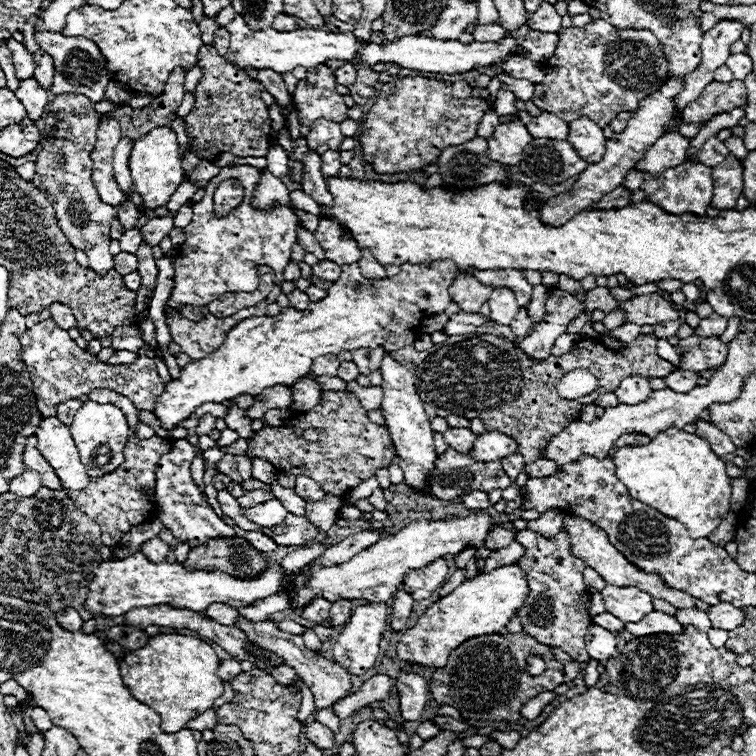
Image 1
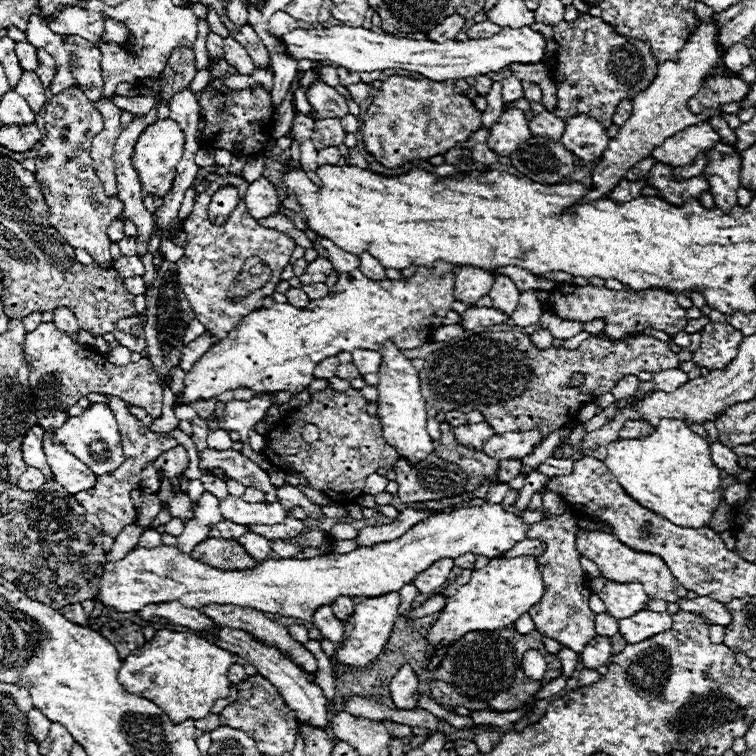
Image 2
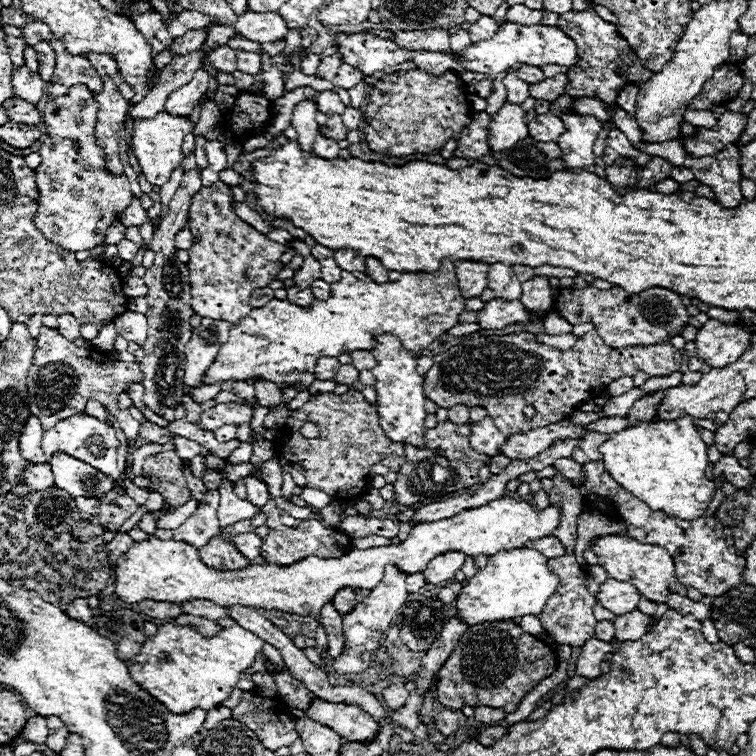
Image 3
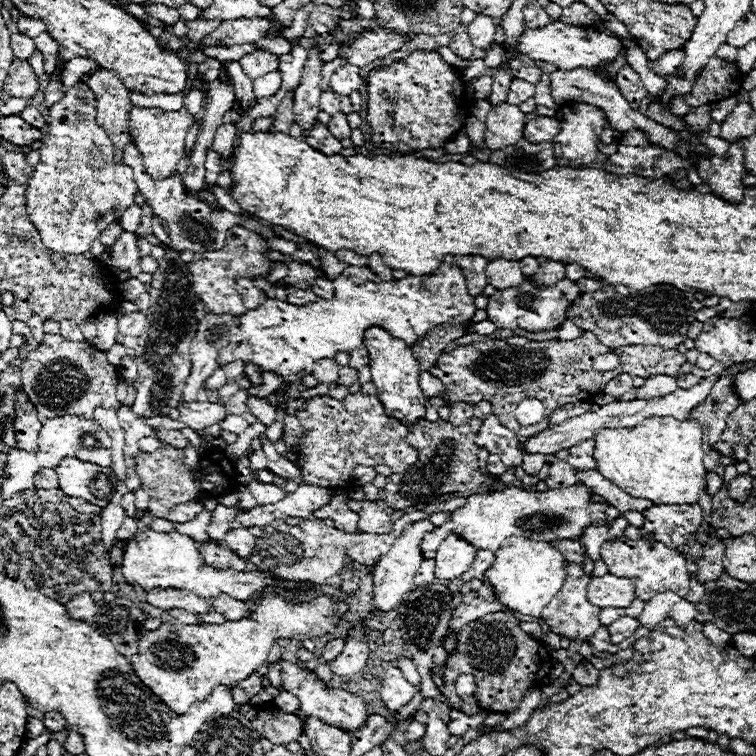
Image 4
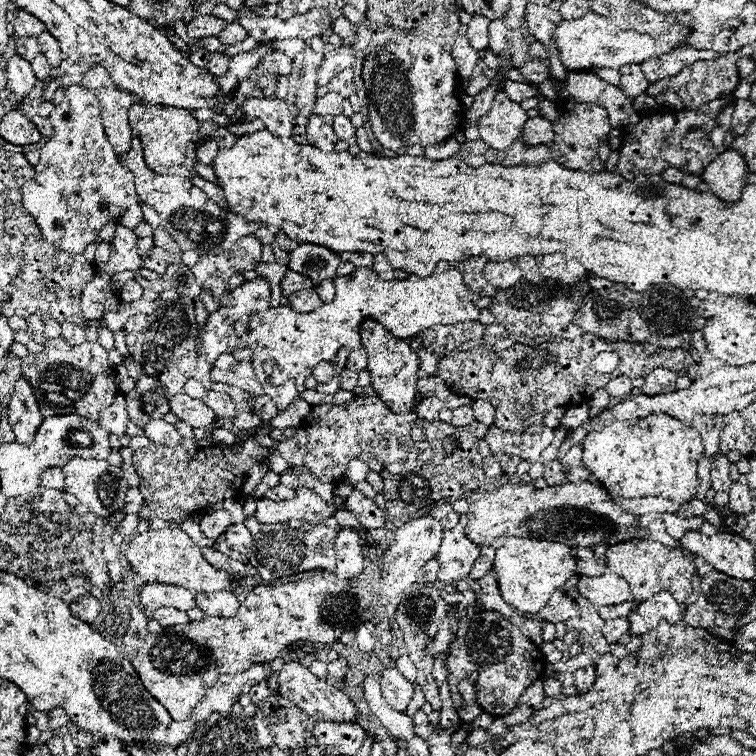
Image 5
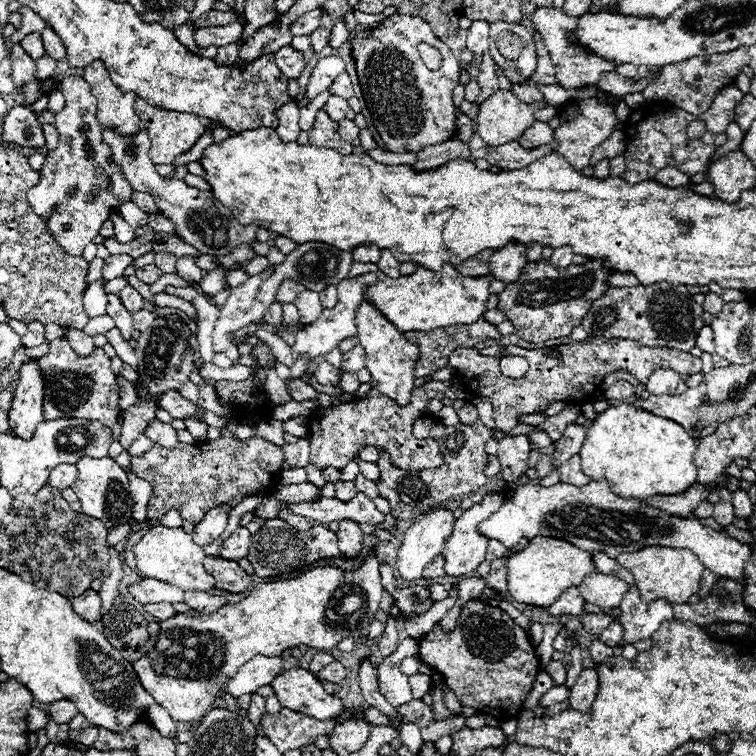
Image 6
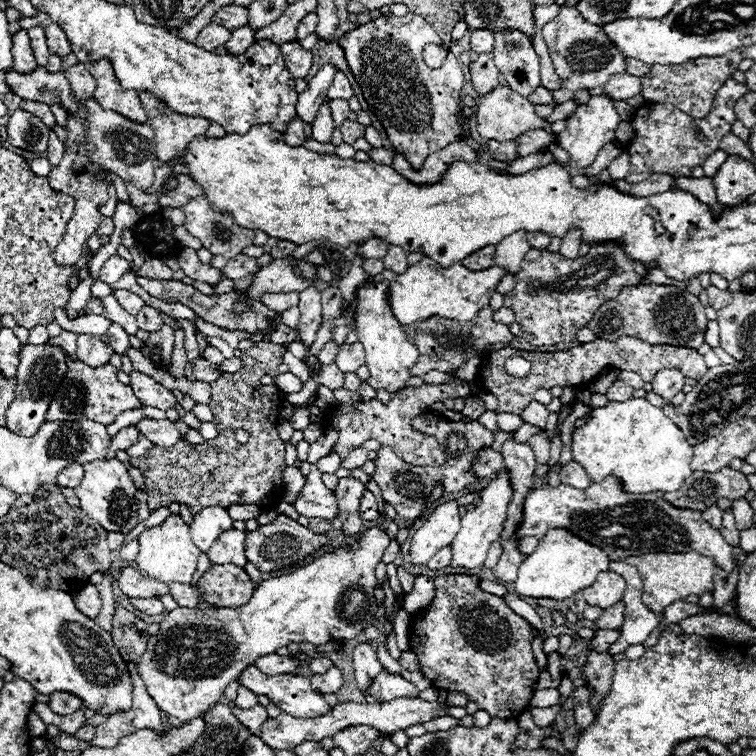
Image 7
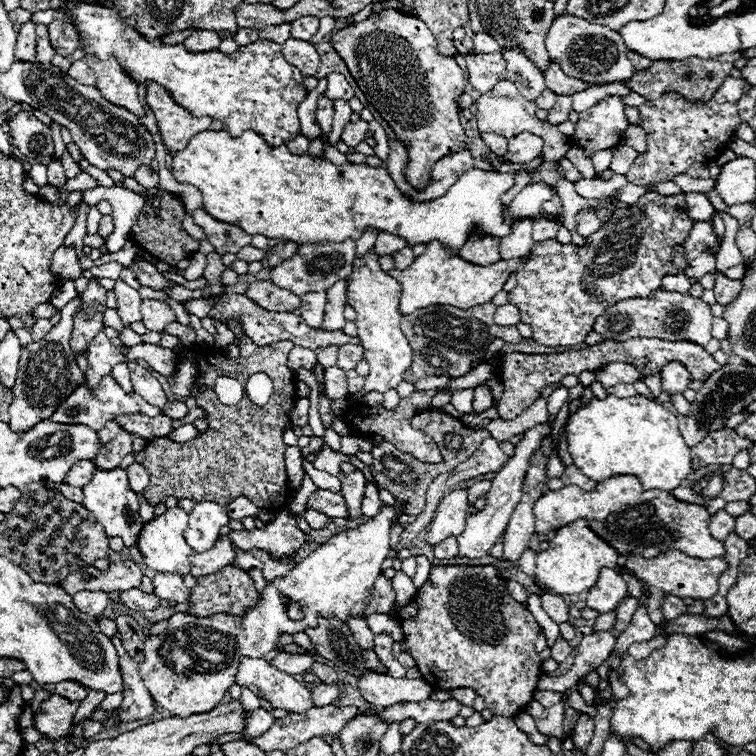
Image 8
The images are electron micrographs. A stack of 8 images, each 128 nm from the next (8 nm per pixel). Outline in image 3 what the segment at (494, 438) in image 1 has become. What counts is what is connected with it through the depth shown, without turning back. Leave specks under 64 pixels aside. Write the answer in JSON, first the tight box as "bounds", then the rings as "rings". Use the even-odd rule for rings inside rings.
{"bounds":[500,420,582,460],"rings":[[[562,420],[558,424],[534,428],[524,434],[512,434],[512,438],[508,436],[508,440],[500,446],[500,452],[510,460],[532,458],[532,456],[548,450],[548,446],[552,446],[554,440],[578,438],[580,432],[582,432],[582,426],[574,426],[570,420]]]}

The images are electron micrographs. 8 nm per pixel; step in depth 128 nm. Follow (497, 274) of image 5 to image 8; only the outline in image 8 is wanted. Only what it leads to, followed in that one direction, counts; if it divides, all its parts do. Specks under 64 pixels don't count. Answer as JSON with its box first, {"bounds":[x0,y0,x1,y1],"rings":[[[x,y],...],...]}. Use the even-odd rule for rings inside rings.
{"bounds":[500,220,534,260],"rings":[[[520,220],[514,222],[512,234],[508,238],[500,240],[500,258],[510,260],[510,258],[526,258],[534,246],[532,236],[532,222],[530,220]]]}

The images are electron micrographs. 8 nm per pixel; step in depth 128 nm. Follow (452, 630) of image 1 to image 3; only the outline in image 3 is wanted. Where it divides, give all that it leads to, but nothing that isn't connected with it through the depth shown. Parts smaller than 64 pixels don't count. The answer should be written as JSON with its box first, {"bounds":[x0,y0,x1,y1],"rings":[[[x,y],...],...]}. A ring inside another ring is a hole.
{"bounds":[456,550,558,626],"rings":[[[506,550],[488,558],[488,564],[480,568],[472,580],[468,580],[456,598],[456,612],[468,626],[522,618],[526,614],[538,616],[546,606],[546,600],[556,592],[556,586],[558,578],[548,570],[548,558],[538,550]]]}

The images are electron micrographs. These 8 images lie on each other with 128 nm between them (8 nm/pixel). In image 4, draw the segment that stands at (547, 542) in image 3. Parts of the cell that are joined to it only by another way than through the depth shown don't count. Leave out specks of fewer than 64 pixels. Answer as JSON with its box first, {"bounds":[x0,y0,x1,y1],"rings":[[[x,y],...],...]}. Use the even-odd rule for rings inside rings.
{"bounds":[550,540,586,564],"rings":[[[552,540],[550,542],[564,558],[568,558],[568,562],[576,562],[576,564],[582,564],[582,558],[586,554],[584,546],[580,542],[574,542],[574,540]]]}

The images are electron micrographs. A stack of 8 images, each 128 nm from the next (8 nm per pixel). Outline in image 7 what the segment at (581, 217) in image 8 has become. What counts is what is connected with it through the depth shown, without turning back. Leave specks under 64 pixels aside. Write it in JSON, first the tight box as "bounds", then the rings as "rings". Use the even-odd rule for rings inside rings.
{"bounds":[558,230,580,260],"rings":[[[572,230],[564,236],[558,252],[570,260],[570,258],[578,258],[578,248],[580,248],[580,230]]]}

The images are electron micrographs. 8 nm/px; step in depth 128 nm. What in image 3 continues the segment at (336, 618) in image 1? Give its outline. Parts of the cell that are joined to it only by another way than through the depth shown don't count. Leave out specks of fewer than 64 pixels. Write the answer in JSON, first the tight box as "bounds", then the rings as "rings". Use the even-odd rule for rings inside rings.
{"bounds":[333,588,356,614],"rings":[[[343,588],[339,590],[333,599],[333,605],[340,614],[350,612],[356,604],[355,592],[352,588]]]}

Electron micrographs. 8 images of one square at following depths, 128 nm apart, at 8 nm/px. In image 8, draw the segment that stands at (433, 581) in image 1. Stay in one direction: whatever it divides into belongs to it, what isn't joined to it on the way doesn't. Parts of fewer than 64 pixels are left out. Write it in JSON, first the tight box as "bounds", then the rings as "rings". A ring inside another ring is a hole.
{"bounds":[458,424,550,558],"rings":[[[538,424],[530,430],[526,430],[524,434],[524,440],[516,444],[516,452],[514,456],[506,462],[506,466],[494,476],[492,480],[492,486],[490,490],[486,492],[486,506],[484,510],[476,512],[476,514],[470,514],[466,518],[466,528],[464,532],[458,536],[458,556],[464,556],[464,558],[482,558],[490,552],[490,548],[496,544],[496,540],[502,536],[508,520],[510,520],[510,514],[514,510],[514,506],[520,502],[520,496],[522,496],[522,482],[524,482],[524,474],[528,470],[528,464],[530,464],[530,458],[536,450],[540,450],[540,438],[546,436],[550,430],[548,430],[548,424]]]}

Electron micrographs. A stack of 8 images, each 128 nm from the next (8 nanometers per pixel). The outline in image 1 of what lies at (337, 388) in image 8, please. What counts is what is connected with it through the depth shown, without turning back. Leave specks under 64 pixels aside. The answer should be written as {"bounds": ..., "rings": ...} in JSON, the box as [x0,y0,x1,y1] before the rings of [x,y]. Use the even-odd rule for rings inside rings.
{"bounds":[312,354,340,376],"rings":[[[332,354],[324,356],[324,358],[316,358],[314,366],[312,366],[312,374],[314,376],[336,376],[336,370],[340,366],[340,360]]]}

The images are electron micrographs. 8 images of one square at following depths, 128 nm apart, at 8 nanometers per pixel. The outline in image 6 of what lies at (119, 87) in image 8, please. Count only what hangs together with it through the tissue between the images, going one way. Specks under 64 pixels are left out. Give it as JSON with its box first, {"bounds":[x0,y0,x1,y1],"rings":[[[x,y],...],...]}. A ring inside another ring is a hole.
{"bounds":[84,60,140,136],"rings":[[[100,60],[84,68],[84,80],[90,84],[98,100],[98,120],[104,128],[116,130],[120,136],[134,136],[140,132],[140,118],[134,112],[136,94],[120,92]]]}

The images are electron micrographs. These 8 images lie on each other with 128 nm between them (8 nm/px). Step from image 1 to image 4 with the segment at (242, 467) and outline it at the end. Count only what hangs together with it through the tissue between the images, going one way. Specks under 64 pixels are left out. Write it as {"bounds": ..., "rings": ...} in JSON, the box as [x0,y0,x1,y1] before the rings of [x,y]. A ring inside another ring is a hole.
{"bounds":[156,430,430,584],"rings":[[[156,430],[156,438],[164,440],[166,444],[172,444],[172,446],[176,446],[180,450],[184,450],[186,446],[190,446],[190,442],[178,430]],[[412,510],[406,512],[402,518],[396,520],[392,534],[350,534],[342,532],[338,528],[326,526],[324,520],[312,518],[312,520],[302,520],[298,526],[288,526],[282,520],[274,520],[268,526],[264,526],[264,534],[256,538],[256,546],[248,562],[256,564],[258,570],[266,570],[274,574],[276,578],[288,578],[288,580],[306,580],[314,584],[326,584],[330,582],[332,576],[336,576],[348,562],[356,564],[366,564],[370,566],[376,562],[384,552],[388,552],[394,544],[394,540],[400,536],[406,524],[428,518],[430,514],[422,510]]]}

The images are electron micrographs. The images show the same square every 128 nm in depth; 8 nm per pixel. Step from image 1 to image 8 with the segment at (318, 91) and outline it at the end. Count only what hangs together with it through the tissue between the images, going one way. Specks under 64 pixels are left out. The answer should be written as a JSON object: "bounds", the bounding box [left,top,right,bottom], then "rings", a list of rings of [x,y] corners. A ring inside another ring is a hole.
{"bounds":[328,100,352,144],"rings":[[[334,100],[334,122],[332,122],[332,132],[328,134],[330,144],[336,144],[340,140],[344,126],[350,122],[350,114],[352,110],[346,100]]]}

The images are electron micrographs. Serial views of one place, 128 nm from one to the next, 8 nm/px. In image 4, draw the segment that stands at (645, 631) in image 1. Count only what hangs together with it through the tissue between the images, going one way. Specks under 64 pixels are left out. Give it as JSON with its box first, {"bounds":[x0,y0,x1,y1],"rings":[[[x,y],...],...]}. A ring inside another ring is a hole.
{"bounds":[608,616,640,644],"rings":[[[620,616],[618,620],[614,620],[614,622],[608,626],[608,630],[610,630],[610,642],[612,642],[612,644],[620,644],[620,642],[626,640],[628,636],[632,636],[638,628],[640,628],[638,618]]]}

